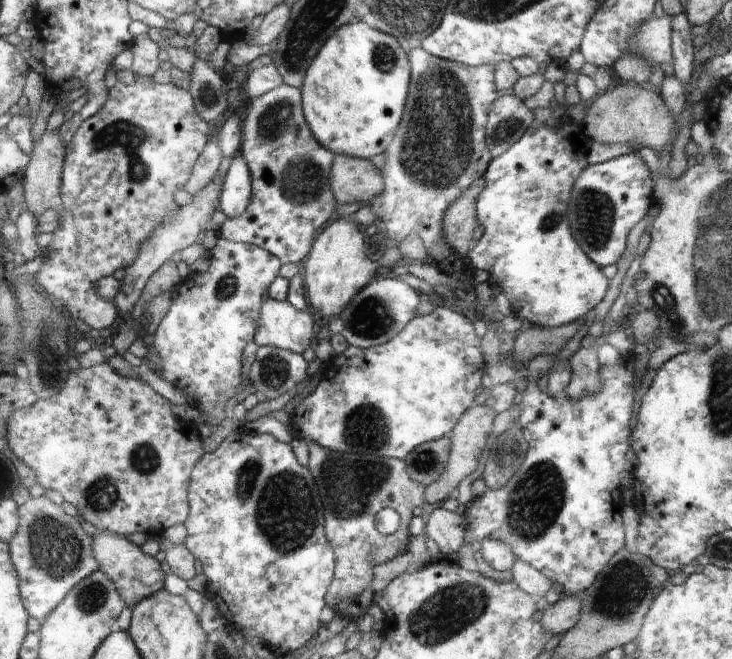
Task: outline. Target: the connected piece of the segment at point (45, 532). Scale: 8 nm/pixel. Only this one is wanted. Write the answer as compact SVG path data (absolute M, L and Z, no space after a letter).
M47 496L32 497L20 506L21 527L11 540L14 564L21 579L25 605L42 623L86 577L101 569L96 556L95 537L86 532L79 515L71 516L67 505L56 504Z

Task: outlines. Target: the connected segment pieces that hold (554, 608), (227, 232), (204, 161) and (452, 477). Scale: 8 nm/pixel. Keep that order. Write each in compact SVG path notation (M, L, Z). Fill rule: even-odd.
M562 595L561 598L543 611L542 622L553 634L565 633L579 619L581 609L579 595Z
M282 83L258 98L248 98L243 112L242 140L238 150L252 173L253 200L241 217L227 217L217 233L219 238L239 243L250 243L266 249L282 261L282 264L298 262L310 254L316 242L316 234L331 222L336 200L330 186L334 159L330 149L323 146L313 135L304 115L301 89Z
M216 134L214 140L210 140L200 158L193 168L193 176L188 183L185 184L184 190L188 194L193 195L195 192L201 191L211 183L220 163L220 148L218 148Z
M485 404L475 405L474 408L469 408L462 415L457 426L450 432L452 447L450 447L445 471L437 482L426 487L426 502L428 504L443 503L450 496L452 488L456 488L462 478L466 478L468 474L472 474L478 468L478 462L480 462L480 456L482 456L482 450L484 450L484 444L486 444L486 438L488 438L488 432L492 428L494 418L496 418L496 411Z

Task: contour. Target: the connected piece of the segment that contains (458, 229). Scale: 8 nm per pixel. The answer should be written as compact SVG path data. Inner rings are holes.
M482 177L464 192L454 204L451 204L444 216L445 240L457 250L458 255L468 255L470 238L476 228L476 202L485 188L485 178Z

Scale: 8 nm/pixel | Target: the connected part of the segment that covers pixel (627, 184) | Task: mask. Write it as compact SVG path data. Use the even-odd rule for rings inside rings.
M634 152L590 165L578 177L567 204L570 232L578 246L597 265L616 264L626 250L626 236L652 204L652 180L648 165Z

